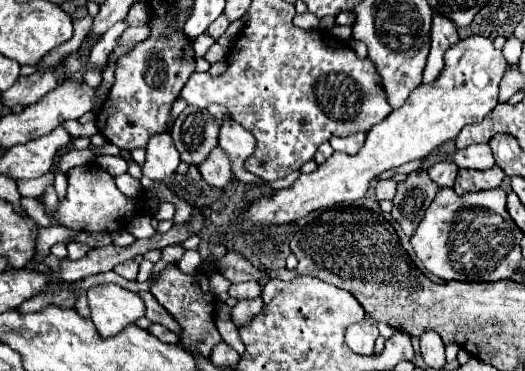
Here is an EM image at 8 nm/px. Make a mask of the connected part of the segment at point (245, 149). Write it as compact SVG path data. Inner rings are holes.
M231 118L223 119L218 145L227 152L237 180L244 184L260 185L262 183L259 177L246 171L243 167L245 160L254 153L257 146L249 130L245 130Z

